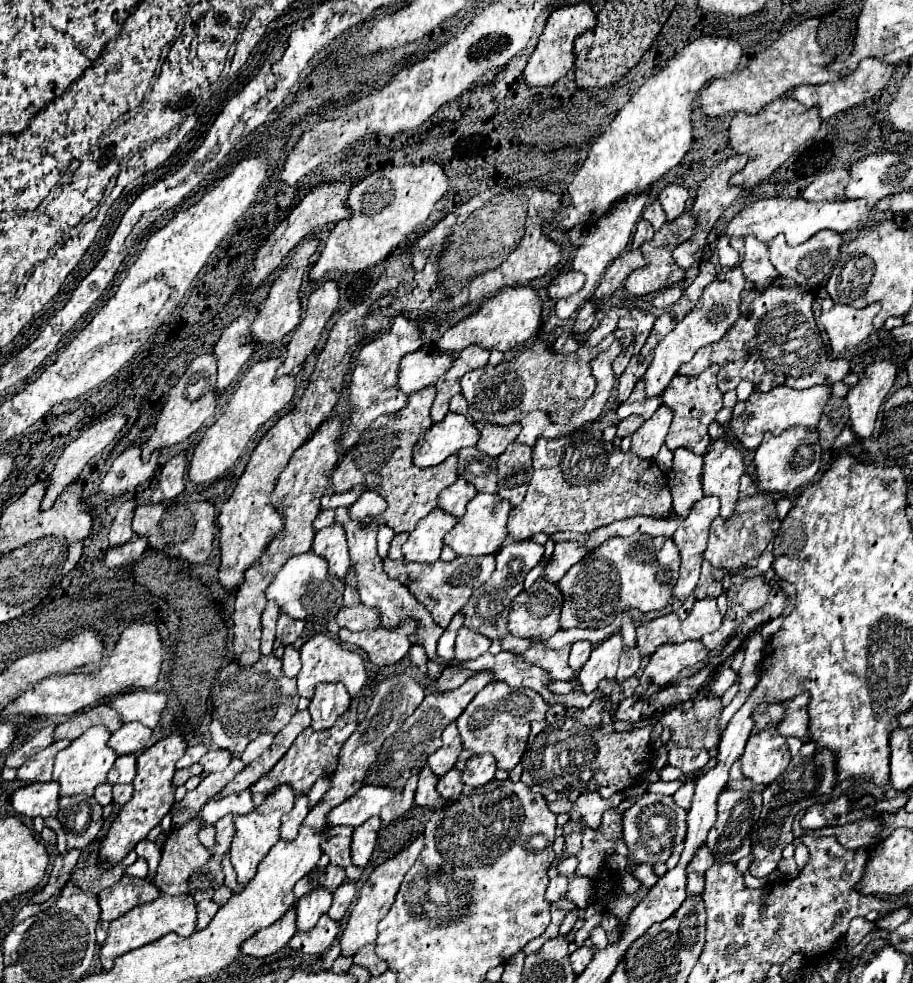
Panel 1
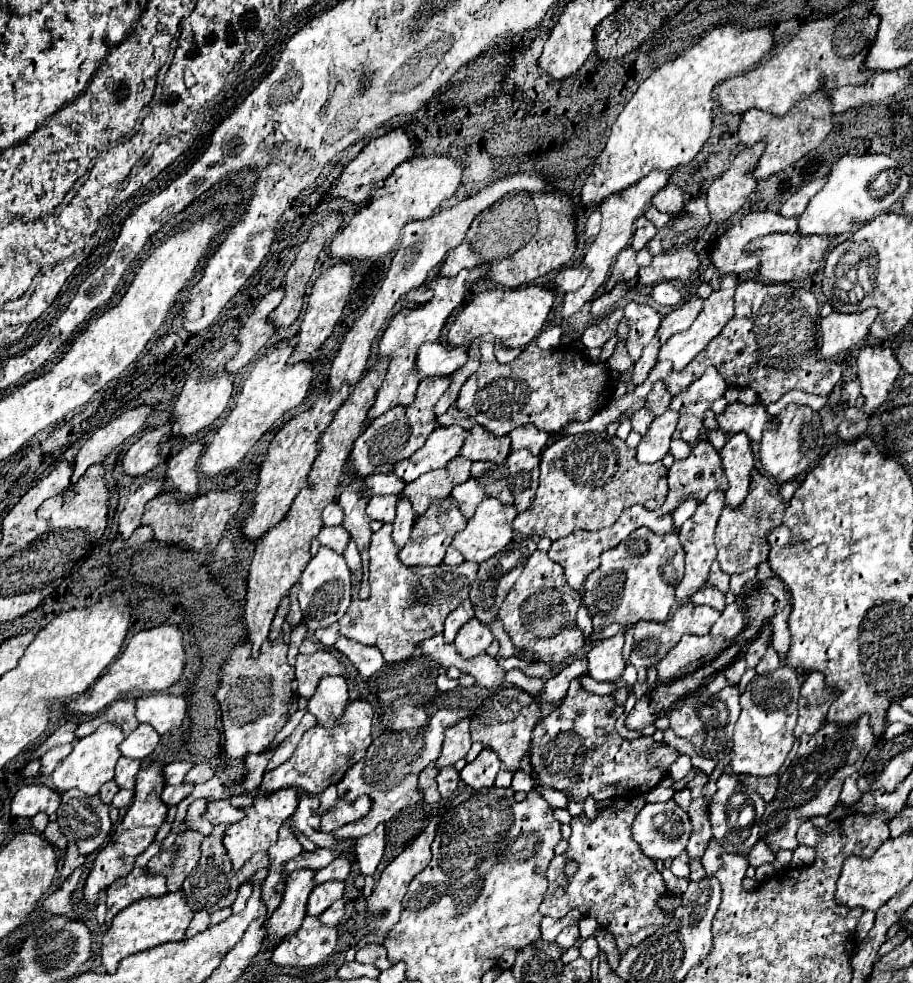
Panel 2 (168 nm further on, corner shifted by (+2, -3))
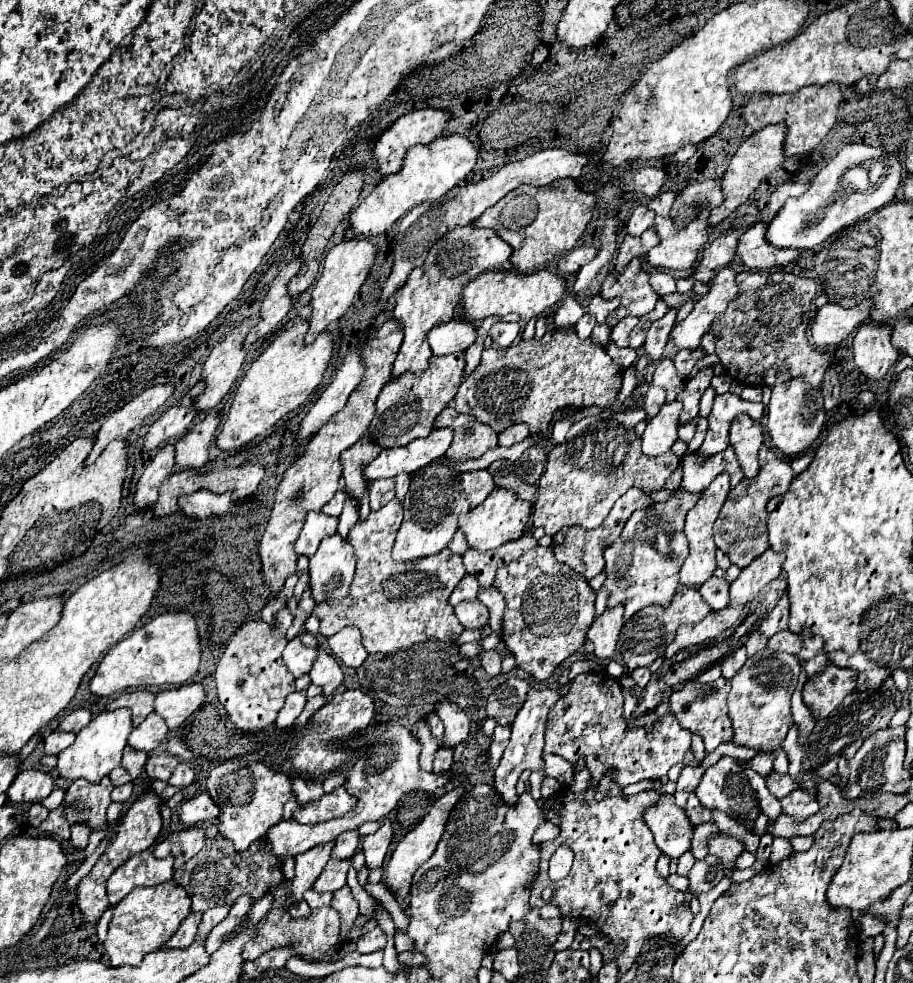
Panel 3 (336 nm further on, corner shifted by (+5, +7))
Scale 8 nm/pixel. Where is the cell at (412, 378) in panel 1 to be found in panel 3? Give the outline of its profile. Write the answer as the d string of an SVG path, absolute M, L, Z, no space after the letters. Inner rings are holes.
M451 319L433 327L433 331L427 337L433 355L449 355L465 351L477 339L477 331L475 325L467 323L465 319Z

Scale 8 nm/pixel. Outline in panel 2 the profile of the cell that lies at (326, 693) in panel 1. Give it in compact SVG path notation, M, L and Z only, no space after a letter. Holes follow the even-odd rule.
M324 677L308 703L308 711L318 719L318 725L332 727L348 705L348 687L342 677Z

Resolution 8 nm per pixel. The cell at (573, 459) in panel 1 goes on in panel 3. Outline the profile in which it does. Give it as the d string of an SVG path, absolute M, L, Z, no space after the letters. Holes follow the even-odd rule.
M603 417L581 419L570 427L566 439L563 445L555 445L547 457L531 513L533 527L543 527L549 535L571 525L585 529L599 527L625 491L631 487L639 487L645 493L659 491L679 465L679 457L673 451L659 457L643 455L641 437L633 427L627 429Z

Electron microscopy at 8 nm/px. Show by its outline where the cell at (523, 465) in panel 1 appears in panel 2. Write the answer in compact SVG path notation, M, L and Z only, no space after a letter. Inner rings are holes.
M528 449L512 451L506 459L508 465L508 485L514 495L514 507L518 513L522 513L526 507L530 507L536 487L538 487L538 463L540 459L534 457Z

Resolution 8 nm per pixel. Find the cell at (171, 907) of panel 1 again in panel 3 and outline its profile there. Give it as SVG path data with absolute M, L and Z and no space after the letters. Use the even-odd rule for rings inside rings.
M175 881L155 887L137 887L113 907L113 919L105 939L105 951L111 965L141 965L143 957L161 949L179 929L181 921L191 913L191 899Z

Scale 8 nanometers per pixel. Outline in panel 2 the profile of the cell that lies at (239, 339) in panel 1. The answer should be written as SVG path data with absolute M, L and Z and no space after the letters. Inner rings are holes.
M274 289L268 295L262 297L262 301L256 305L256 309L252 311L252 315L248 317L248 321L242 325L242 329L238 331L236 343L240 345L238 353L226 363L226 373L228 375L236 375L246 363L250 363L254 359L254 355L268 343L268 339L274 335L274 327L266 321L270 311L276 309L280 305L284 297L284 289Z

